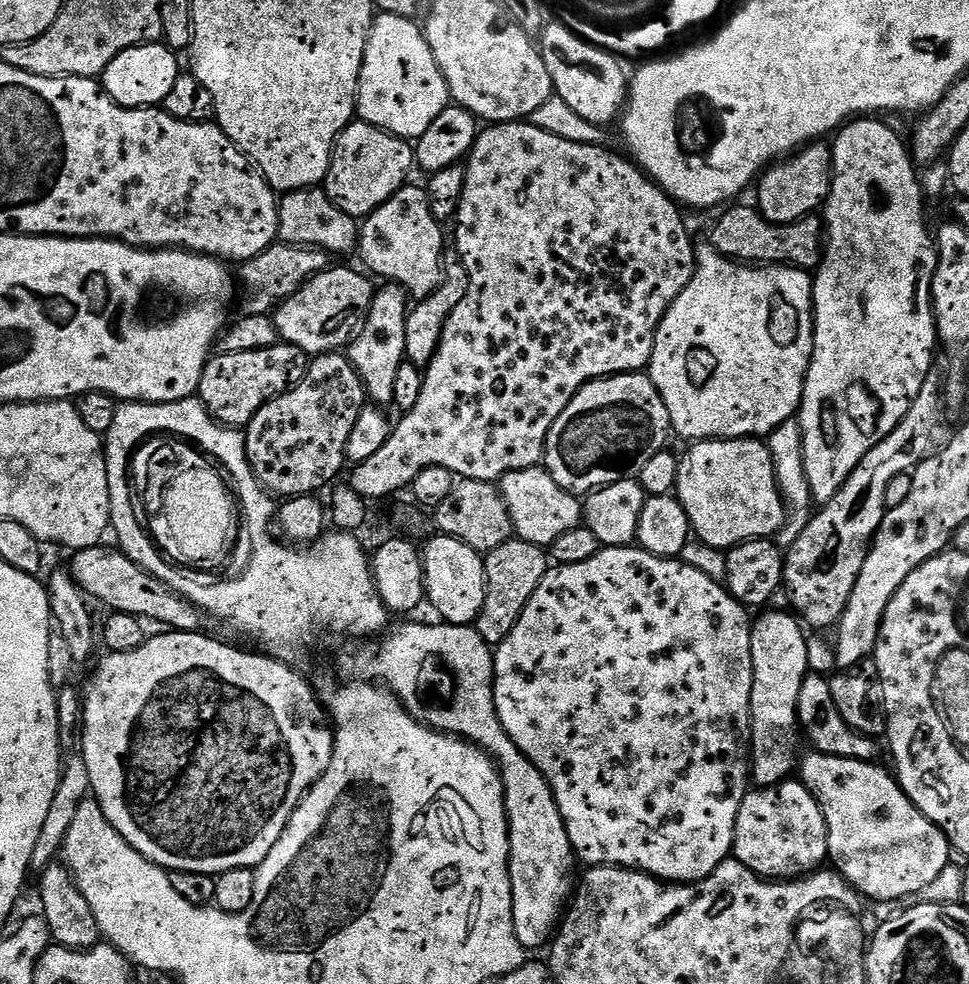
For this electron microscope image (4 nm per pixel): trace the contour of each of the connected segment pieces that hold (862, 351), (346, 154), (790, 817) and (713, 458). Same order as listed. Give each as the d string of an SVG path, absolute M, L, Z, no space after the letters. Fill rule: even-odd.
M853 118L835 133L831 141L832 150L832 189L822 209L822 223L826 233L826 243L822 248L820 266L815 269L812 282L812 357L808 373L804 379L804 396L800 400L798 419L802 430L802 446L806 462L806 478L812 487L812 498L817 505L823 506L842 490L846 478L854 474L858 462L882 442L902 422L906 410L918 398L926 378L934 370L932 355L938 349L936 335L936 315L932 313L932 283L936 273L936 242L933 233L928 233L924 225L924 204L926 197L907 143L900 141L900 136L888 124L883 124L880 118Z
M353 122L347 124L336 137L330 170L322 187L330 202L338 206L338 210L363 218L378 210L382 202L403 188L409 179L408 171L413 171L413 168L414 148L409 141L400 136L392 136L378 126Z
M796 778L749 791L738 810L732 851L755 876L772 882L787 882L817 871L828 860L828 831L812 791Z
M760 438L747 440L702 440L693 443L680 460L674 495L688 515L695 539L721 550L735 548L747 540L775 537L784 524L784 499L776 485L774 462L767 443Z

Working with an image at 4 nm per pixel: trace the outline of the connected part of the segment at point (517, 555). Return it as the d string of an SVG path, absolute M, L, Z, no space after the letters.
M519 538L502 542L498 550L484 556L486 570L486 602L482 602L482 610L474 625L477 634L490 646L503 642L510 630L518 626L518 618L522 618L522 610L534 598L534 590L548 573L550 556L541 545L531 544Z

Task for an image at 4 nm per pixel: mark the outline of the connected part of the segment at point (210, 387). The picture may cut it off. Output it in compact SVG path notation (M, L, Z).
M277 342L266 350L246 350L242 354L220 352L209 359L202 370L198 399L220 424L237 430L247 429L249 422L274 398L302 382L309 357L294 344Z

